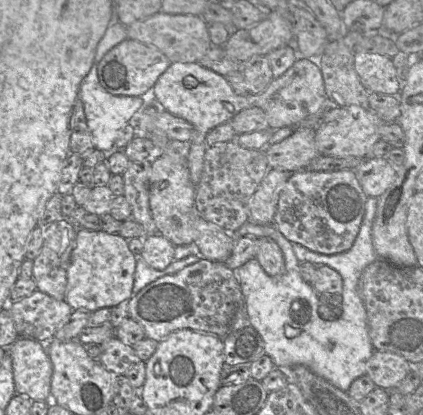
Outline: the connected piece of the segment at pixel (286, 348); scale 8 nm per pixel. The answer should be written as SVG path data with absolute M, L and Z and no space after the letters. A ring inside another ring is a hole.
M368 197L363 220L353 245L348 250L336 254L314 252L299 243L291 242L274 223L256 224L248 220L235 232L230 232L235 237L272 238L282 250L285 262L283 274L268 275L255 258L234 271L243 295L248 323L261 335L265 354L271 358L275 368L279 368L283 373L284 369L303 365L346 392L356 378L366 374L367 363L375 350L368 333L366 309L359 295L359 279L363 270L378 259L372 242L372 225L376 209L377 198ZM302 261L312 262L316 266L327 265L339 272L343 279L343 313L340 318L323 320L319 317L318 293L299 272L299 263Z

